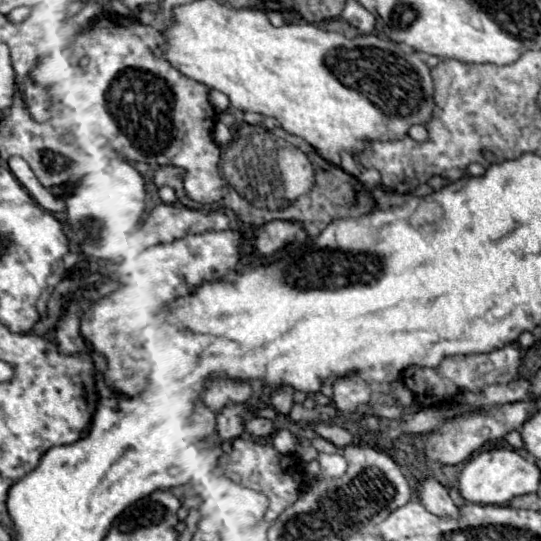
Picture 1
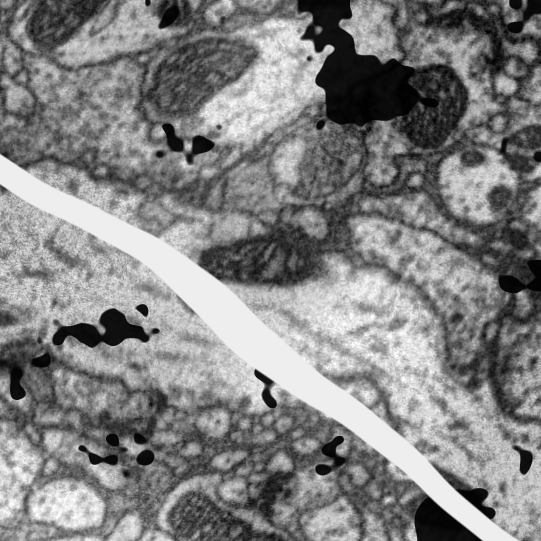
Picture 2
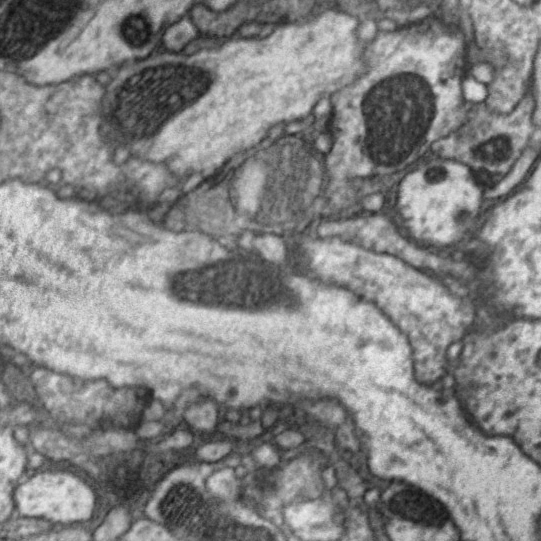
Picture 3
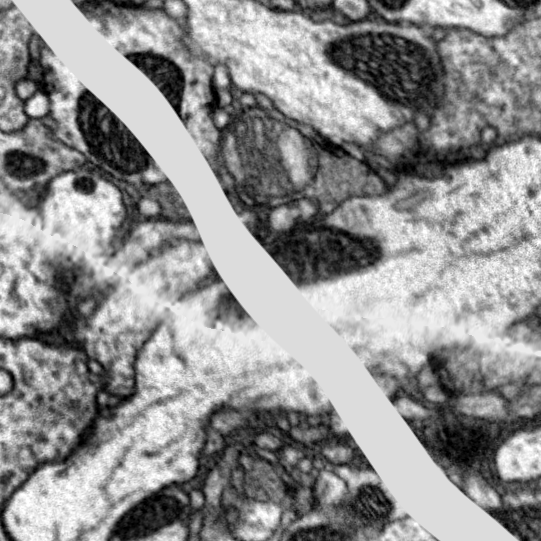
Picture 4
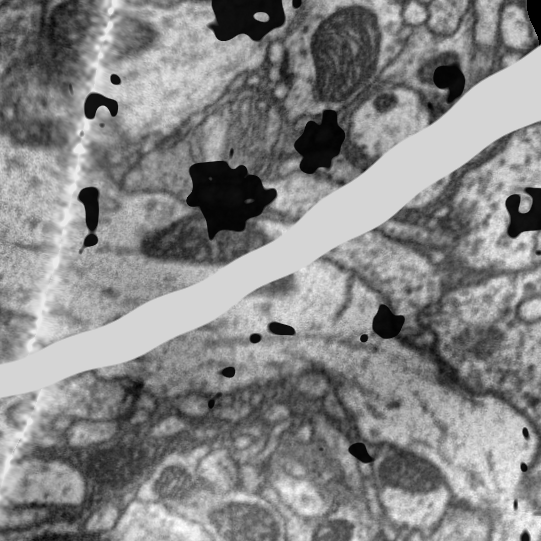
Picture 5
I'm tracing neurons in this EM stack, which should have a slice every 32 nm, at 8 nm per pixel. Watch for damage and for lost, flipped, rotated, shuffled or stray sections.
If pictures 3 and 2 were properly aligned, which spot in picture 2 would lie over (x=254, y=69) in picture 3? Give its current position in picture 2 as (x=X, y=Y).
(x=294, y=47)

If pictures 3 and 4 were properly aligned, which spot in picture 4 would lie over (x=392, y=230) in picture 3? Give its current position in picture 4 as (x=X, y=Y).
(x=130, y=238)

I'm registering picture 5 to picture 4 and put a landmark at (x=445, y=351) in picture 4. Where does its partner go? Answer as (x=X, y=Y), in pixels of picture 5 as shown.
(x=124, y=379)

